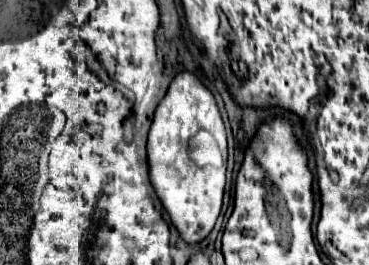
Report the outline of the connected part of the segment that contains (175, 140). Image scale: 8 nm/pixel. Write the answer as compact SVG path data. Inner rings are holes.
M188 71L178 73L156 109L154 123L148 137L148 165L150 165L150 183L170 215L170 221L178 229L180 237L186 243L204 241L220 215L224 185L226 185L226 165L220 167L200 167L190 157L190 139L198 131L208 131L214 135L222 159L226 163L226 131L222 117L218 113L212 93L200 83L200 79Z

